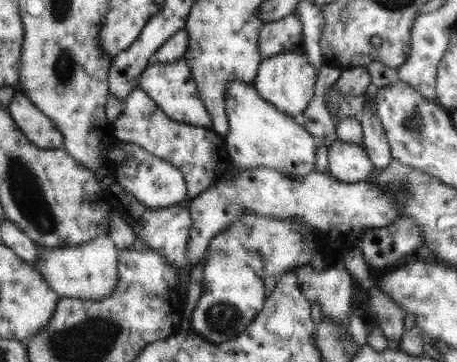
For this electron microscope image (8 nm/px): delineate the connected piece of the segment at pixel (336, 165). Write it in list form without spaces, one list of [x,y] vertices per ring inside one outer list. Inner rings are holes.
[[[336,138],[328,148],[328,162],[329,172],[344,183],[366,181],[373,173],[373,165],[362,143],[346,143]]]

